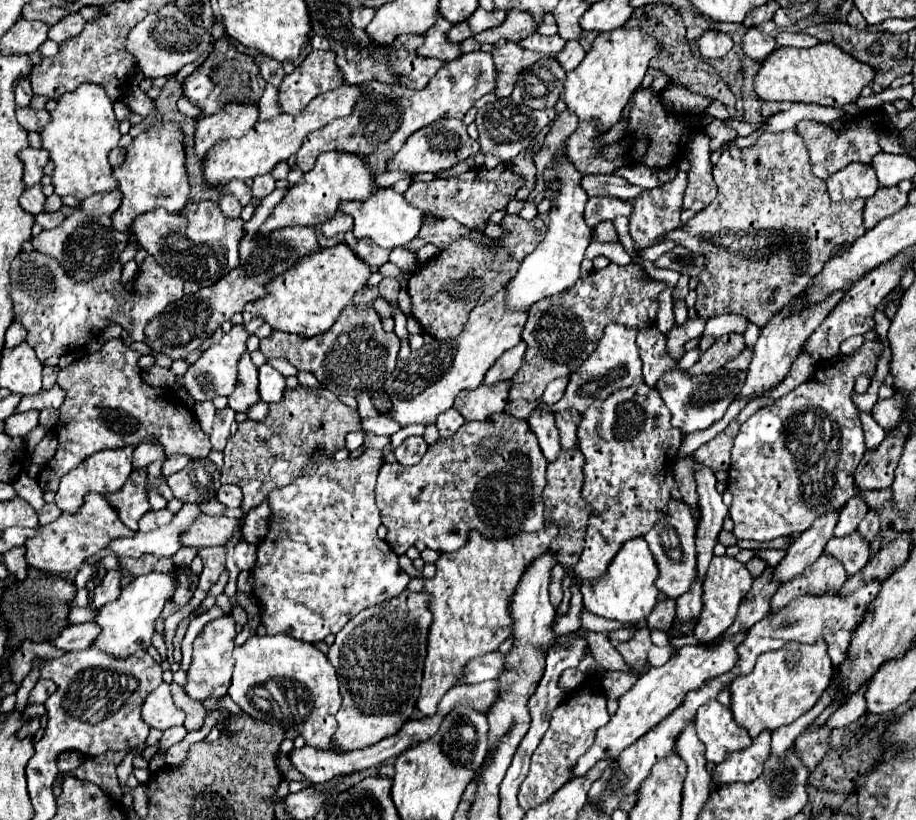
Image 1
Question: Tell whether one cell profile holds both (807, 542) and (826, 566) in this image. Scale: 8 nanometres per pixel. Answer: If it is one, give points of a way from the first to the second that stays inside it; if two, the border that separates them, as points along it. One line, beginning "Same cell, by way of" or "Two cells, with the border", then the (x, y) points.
Two cells, with the border (779, 584), (799, 577), (823, 554)

